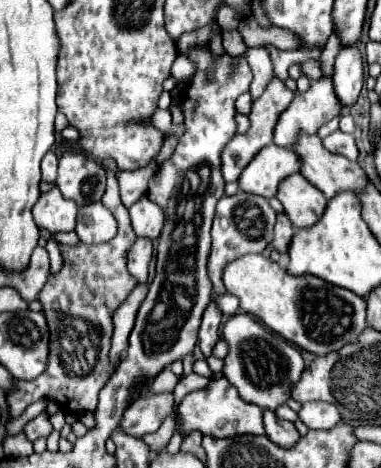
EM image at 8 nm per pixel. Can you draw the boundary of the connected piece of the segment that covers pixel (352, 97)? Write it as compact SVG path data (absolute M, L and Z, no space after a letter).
M347 45L339 51L333 67L333 85L343 105L357 101L363 87L363 57L355 45Z

